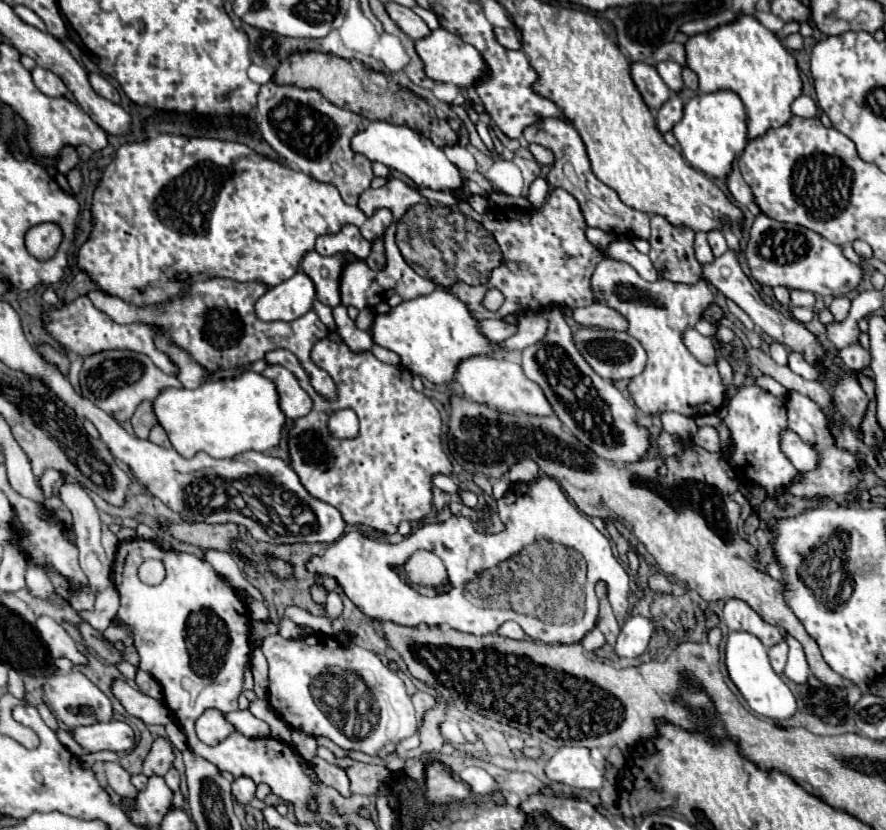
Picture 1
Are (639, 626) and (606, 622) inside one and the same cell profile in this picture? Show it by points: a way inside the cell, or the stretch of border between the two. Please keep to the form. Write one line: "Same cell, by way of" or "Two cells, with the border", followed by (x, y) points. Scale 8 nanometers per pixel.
Two cells, with the border (613, 646), (615, 645), (617, 636), (619, 635), (621, 624)

